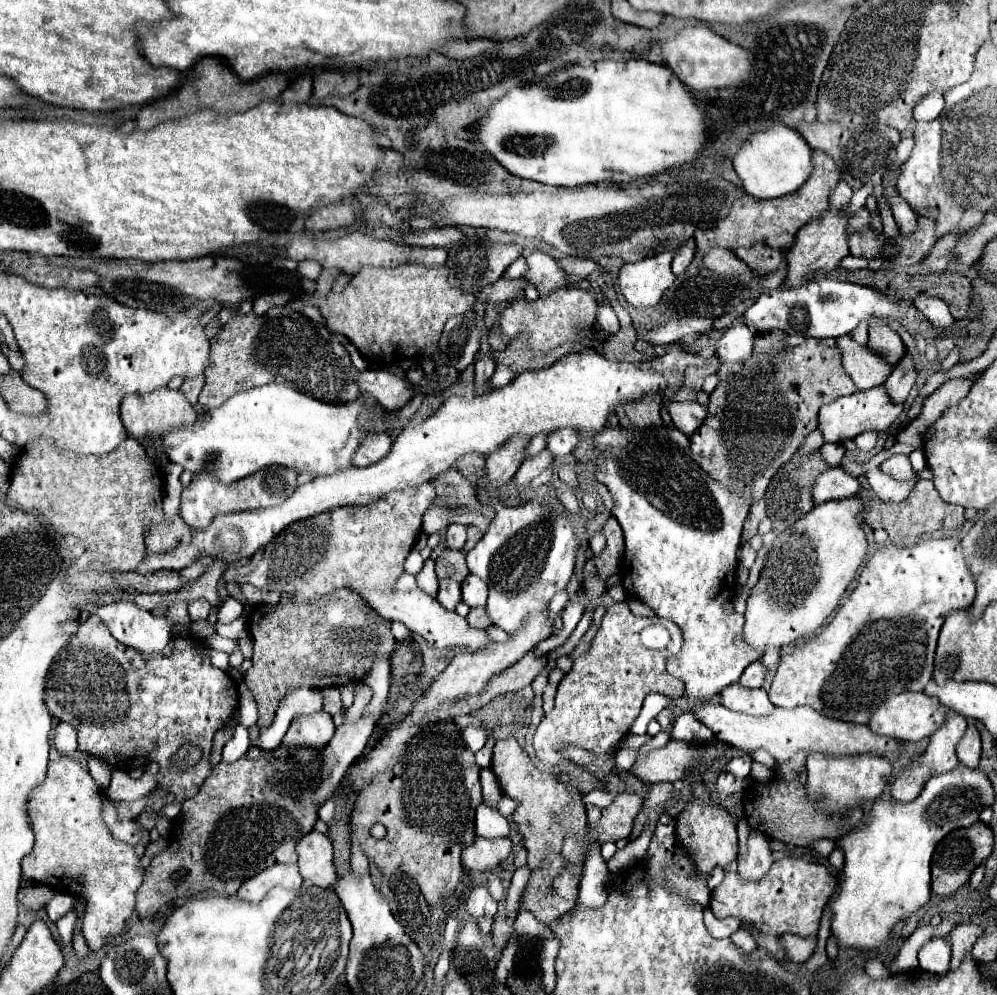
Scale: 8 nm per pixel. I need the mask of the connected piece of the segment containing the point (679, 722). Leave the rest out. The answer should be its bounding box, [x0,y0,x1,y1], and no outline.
[672,713,714,745]

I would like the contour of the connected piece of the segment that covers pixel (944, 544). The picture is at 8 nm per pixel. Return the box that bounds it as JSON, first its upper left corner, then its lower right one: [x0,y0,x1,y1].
[768,539,976,725]

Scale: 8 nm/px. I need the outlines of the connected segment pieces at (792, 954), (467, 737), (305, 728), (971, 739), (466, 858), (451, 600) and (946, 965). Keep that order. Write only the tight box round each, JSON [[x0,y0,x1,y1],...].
[[782,933,818,963],[462,725,486,753],[284,711,334,747],[956,725,980,767],[462,837,512,871],[436,579,462,609],[928,939,950,973]]

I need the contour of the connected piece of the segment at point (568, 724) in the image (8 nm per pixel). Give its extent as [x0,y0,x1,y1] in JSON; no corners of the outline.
[534,603,684,767]

